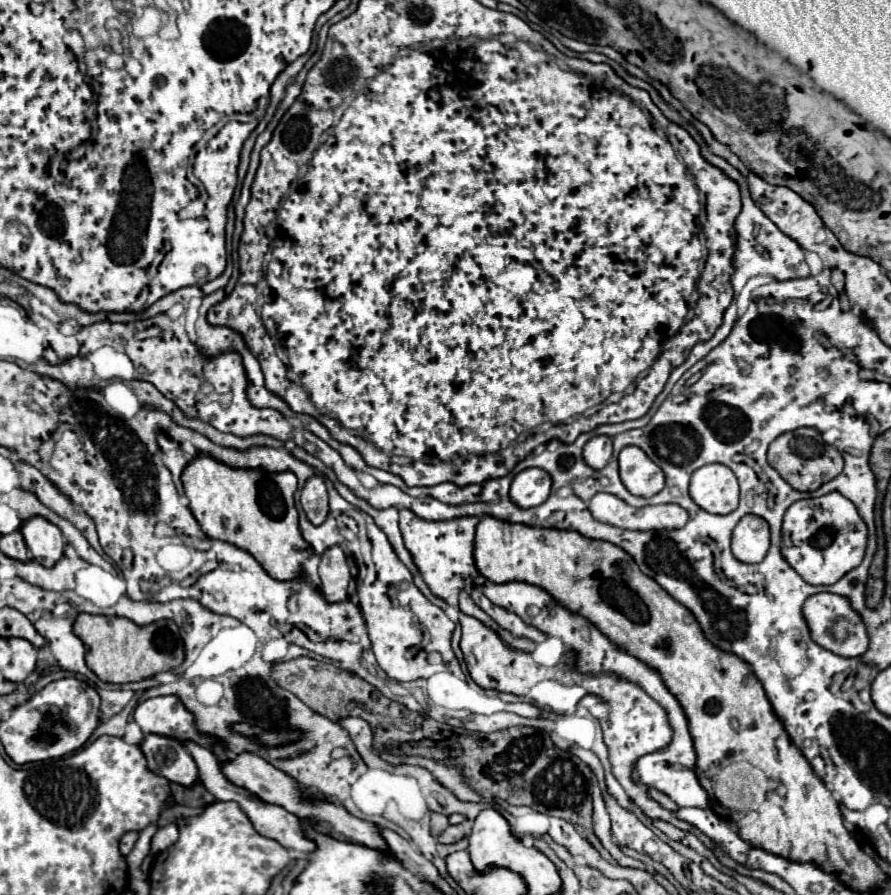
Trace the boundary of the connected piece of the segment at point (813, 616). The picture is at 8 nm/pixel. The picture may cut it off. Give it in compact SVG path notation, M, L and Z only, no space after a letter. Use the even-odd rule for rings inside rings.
M833 593L811 595L803 605L803 617L805 617L805 623L809 627L811 639L819 647L823 647L823 649L827 649L839 657L859 657L867 651L869 637L867 637L865 625L861 621L861 617L851 609L851 605L845 597L839 597ZM841 617L843 617L843 633L841 633L841 625L839 625Z

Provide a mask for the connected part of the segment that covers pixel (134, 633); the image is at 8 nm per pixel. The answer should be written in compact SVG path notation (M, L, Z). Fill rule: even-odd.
M79 613L73 623L73 633L85 645L87 667L105 683L143 681L157 673L173 671L183 663L183 641L179 637L179 627L167 619L147 627L137 627L125 617Z

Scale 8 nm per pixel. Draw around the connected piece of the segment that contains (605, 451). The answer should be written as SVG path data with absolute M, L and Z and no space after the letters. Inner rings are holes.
M593 437L583 447L585 465L589 465L591 469L603 469L609 463L611 453L613 453L611 437Z

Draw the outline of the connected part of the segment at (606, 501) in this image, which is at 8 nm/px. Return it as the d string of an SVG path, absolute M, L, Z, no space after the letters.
M597 493L589 501L589 511L597 521L627 531L673 531L681 529L689 519L687 511L675 503L645 505L637 509L611 493Z

